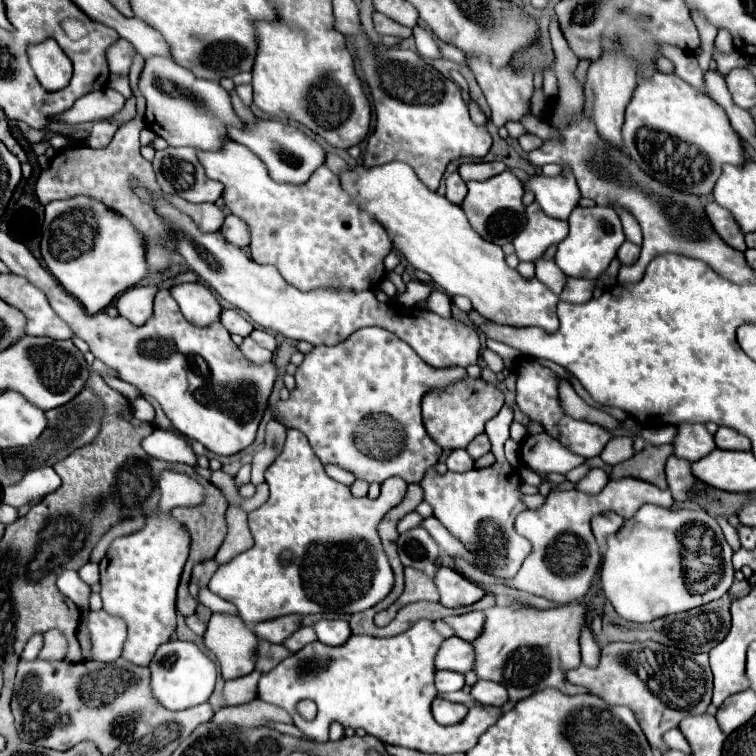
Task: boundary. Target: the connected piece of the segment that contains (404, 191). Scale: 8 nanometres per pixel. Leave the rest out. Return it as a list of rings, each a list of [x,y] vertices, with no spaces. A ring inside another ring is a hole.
[[[390,162],[372,168],[360,168],[360,164],[356,164],[354,168],[348,166],[340,172],[338,178],[342,190],[352,202],[384,226],[394,250],[402,254],[408,264],[426,272],[448,296],[468,296],[474,310],[496,324],[520,328],[540,326],[554,332],[558,328],[556,304],[560,300],[580,304],[592,298],[594,280],[566,278],[564,292],[556,296],[538,278],[526,280],[516,270],[508,268],[502,248],[476,236],[462,208],[424,186],[404,162]]]

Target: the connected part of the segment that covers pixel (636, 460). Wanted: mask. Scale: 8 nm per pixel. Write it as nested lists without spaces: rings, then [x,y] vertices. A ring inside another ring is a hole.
[[[646,444],[646,448],[642,452],[636,452],[630,460],[616,464],[610,478],[636,476],[658,488],[668,488],[664,476],[664,464],[668,456],[672,456],[672,444],[662,444],[662,446]]]

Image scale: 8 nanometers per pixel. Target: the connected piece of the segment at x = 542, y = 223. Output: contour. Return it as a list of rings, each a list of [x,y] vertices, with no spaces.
[[[532,202],[526,208],[526,226],[514,240],[516,256],[520,260],[532,262],[542,256],[552,244],[562,242],[568,236],[568,230],[570,226],[566,220],[546,216],[544,210]]]

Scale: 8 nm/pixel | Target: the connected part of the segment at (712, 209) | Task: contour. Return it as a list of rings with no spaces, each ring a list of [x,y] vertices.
[[[710,202],[706,204],[706,214],[724,242],[728,242],[736,250],[746,250],[744,232],[740,232],[740,226],[736,224],[736,220],[732,220],[732,214],[726,208],[720,208],[716,202]]]

